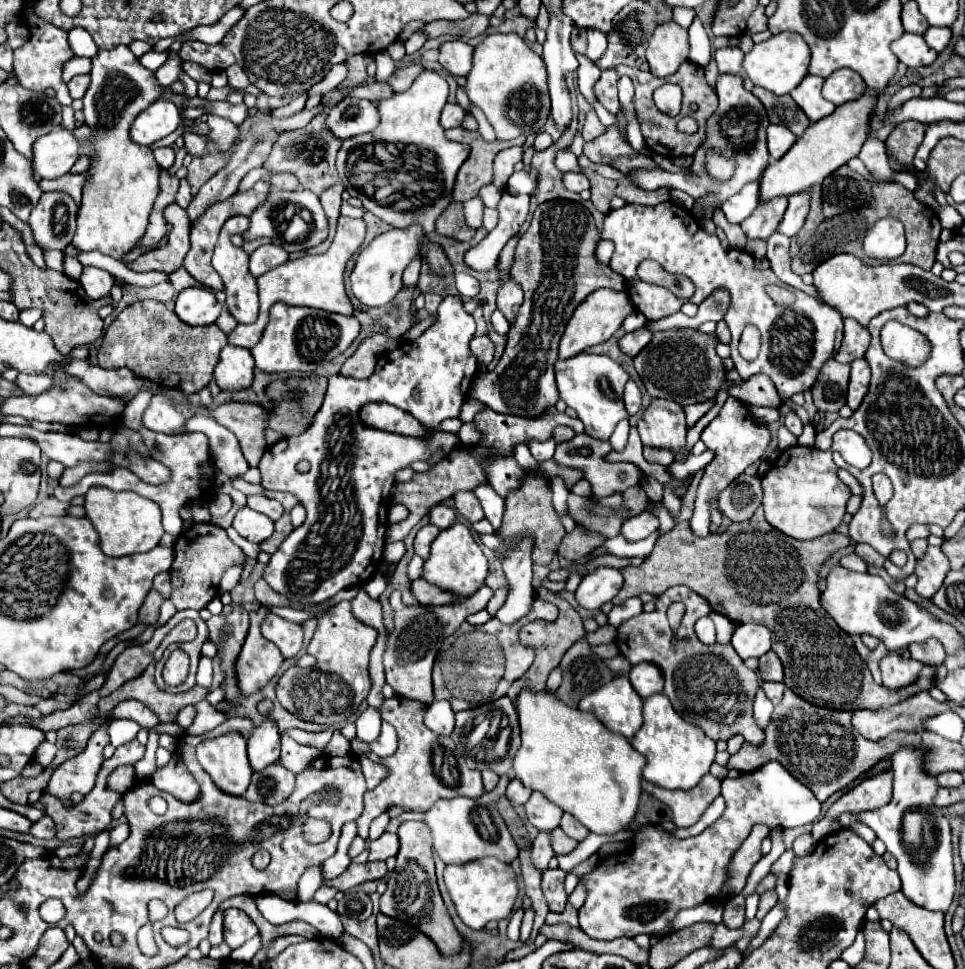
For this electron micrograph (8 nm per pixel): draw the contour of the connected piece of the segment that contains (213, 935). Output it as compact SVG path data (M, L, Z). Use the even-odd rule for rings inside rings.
M216 911L212 917L212 925L210 925L210 935L208 941L212 943L212 947L222 943L222 911Z

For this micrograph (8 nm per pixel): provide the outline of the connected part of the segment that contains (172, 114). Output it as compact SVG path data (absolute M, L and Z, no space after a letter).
M158 99L144 109L130 127L130 137L136 145L150 147L168 137L180 123L180 111L172 101Z

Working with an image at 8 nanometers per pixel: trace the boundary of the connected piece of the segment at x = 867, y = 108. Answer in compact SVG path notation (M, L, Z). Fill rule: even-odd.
M864 93L860 99L840 105L832 115L812 123L782 159L770 163L764 169L760 177L760 203L768 203L778 195L794 195L810 189L812 185L820 185L832 171L842 167L848 159L856 157L866 141L868 119L874 105L876 97Z

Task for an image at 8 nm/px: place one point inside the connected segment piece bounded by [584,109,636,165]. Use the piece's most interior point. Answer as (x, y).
(609, 146)

